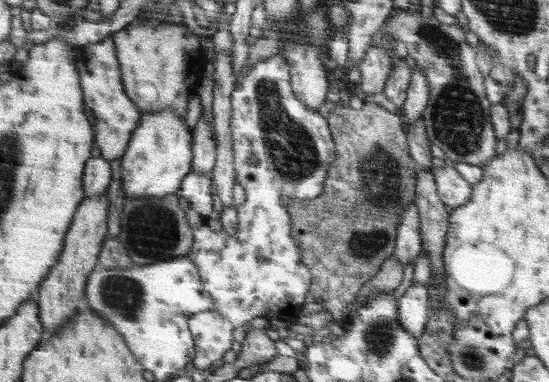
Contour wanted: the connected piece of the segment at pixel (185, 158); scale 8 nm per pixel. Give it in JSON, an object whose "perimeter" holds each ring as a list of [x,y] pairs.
{"perimeter":[[[170,109],[143,115],[122,160],[122,185],[126,200],[140,196],[163,196],[181,188],[193,165],[193,137],[186,123]]]}

